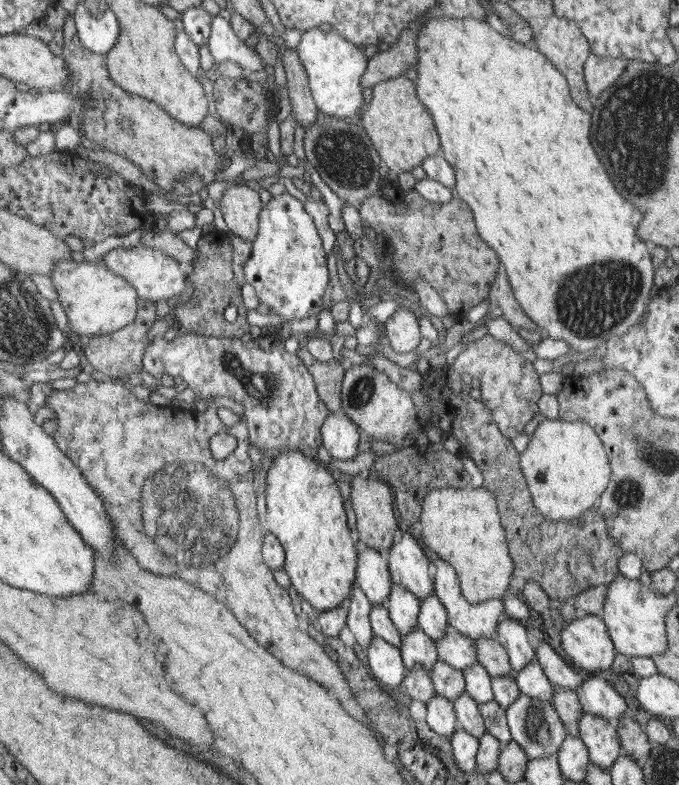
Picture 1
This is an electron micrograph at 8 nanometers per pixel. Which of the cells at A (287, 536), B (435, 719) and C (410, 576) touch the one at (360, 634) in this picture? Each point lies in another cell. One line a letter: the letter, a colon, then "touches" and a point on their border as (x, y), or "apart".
A: touches (351, 591)
B: apart
C: apart

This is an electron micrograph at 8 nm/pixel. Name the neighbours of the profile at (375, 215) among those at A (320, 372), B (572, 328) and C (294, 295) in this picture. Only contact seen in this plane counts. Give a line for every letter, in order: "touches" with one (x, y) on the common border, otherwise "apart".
A: apart
B: touches (478, 228)
C: apart

